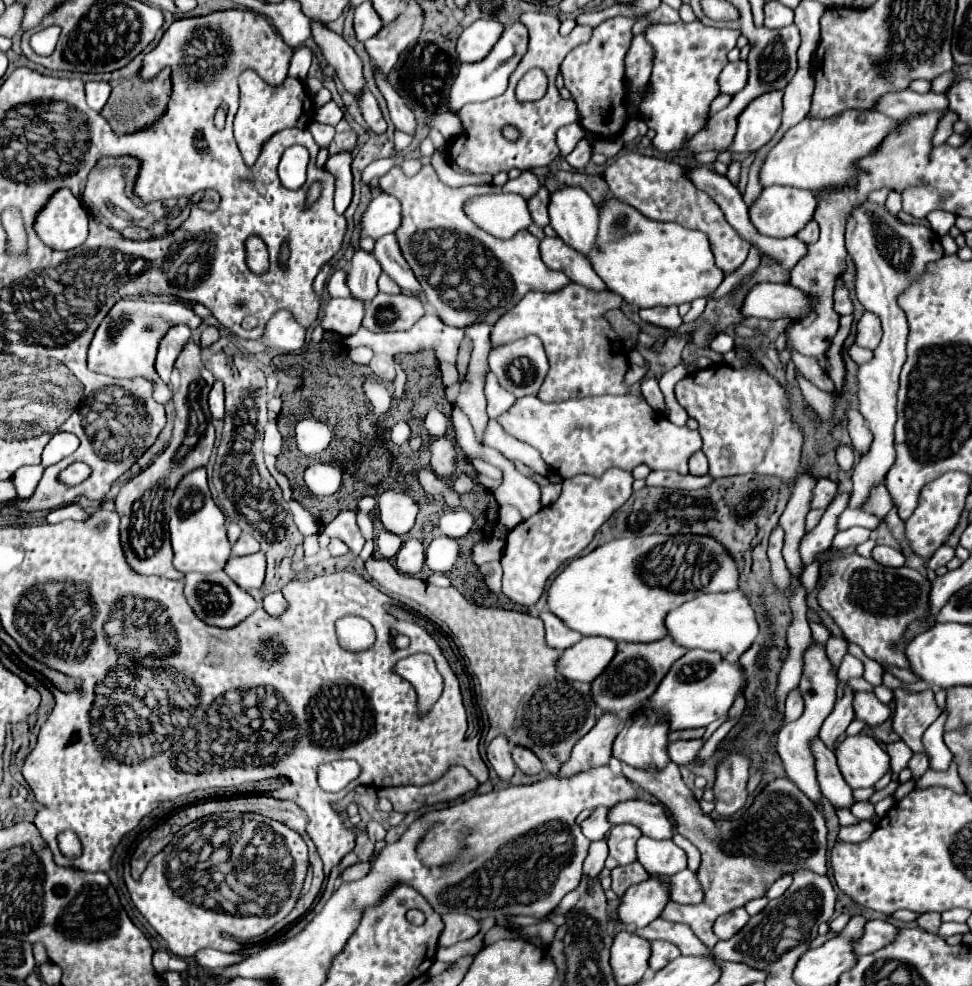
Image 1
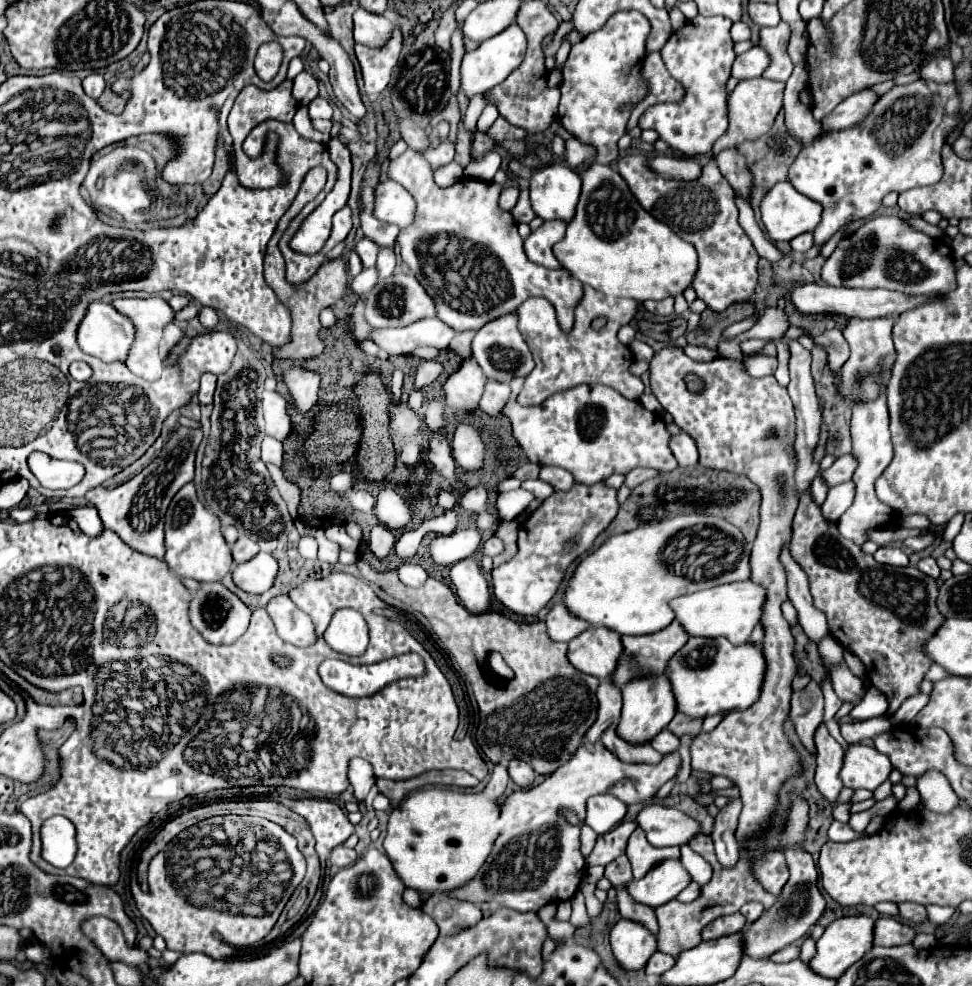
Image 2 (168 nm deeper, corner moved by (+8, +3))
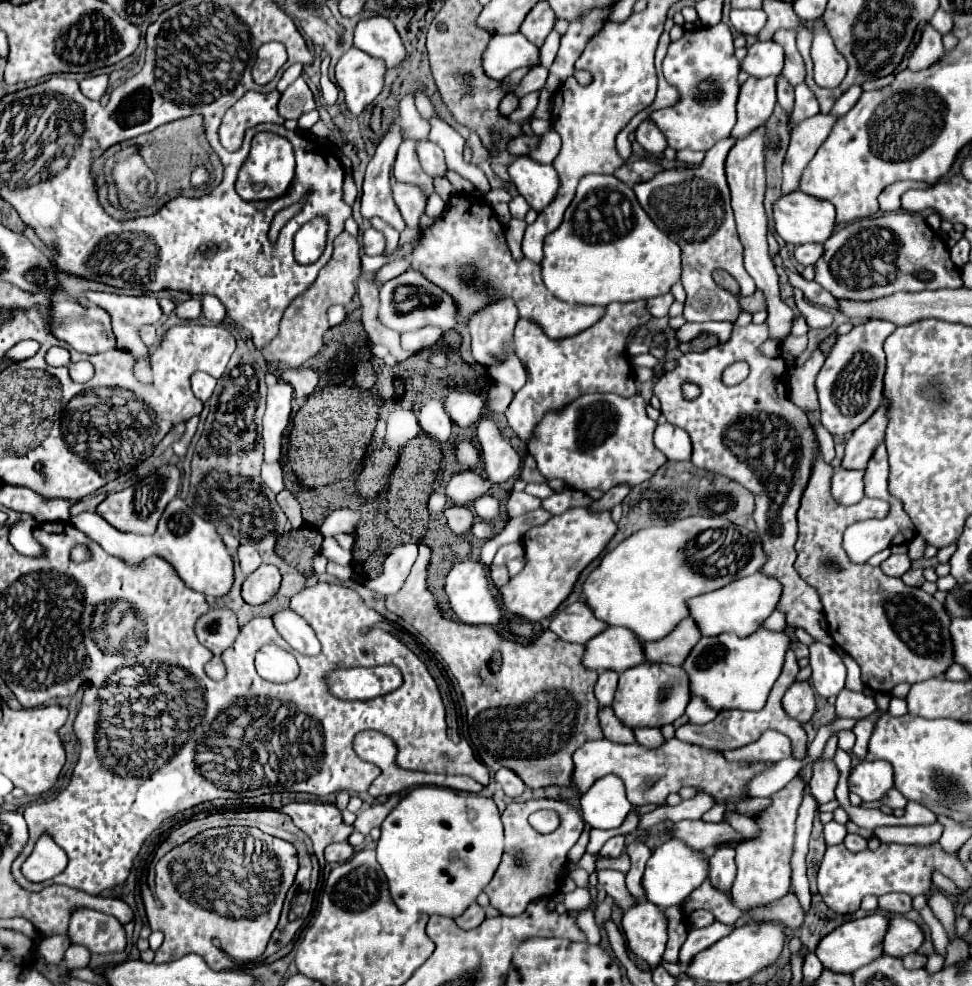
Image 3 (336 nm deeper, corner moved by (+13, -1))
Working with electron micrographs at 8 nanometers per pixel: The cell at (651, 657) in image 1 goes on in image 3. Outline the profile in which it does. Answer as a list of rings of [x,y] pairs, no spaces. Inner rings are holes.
[[[687,617],[667,637],[653,643],[645,643],[645,655],[649,661],[655,663],[683,665],[685,657],[689,657],[693,645],[697,645],[699,639],[701,631],[697,629],[697,623],[691,617]]]

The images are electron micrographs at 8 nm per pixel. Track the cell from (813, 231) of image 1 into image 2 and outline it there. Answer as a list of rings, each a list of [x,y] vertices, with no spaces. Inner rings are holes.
[[[802,233],[802,235],[794,237],[794,239],[790,241],[790,245],[792,245],[794,251],[808,251],[808,249],[814,245],[814,241],[812,241],[812,233]]]

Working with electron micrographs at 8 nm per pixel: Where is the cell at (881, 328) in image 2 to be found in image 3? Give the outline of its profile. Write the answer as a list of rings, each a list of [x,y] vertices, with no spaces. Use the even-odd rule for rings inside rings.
[[[867,321],[853,327],[851,333],[839,335],[825,359],[815,383],[821,409],[821,423],[831,435],[849,435],[865,423],[883,401],[885,353],[883,341],[897,329],[889,321]]]

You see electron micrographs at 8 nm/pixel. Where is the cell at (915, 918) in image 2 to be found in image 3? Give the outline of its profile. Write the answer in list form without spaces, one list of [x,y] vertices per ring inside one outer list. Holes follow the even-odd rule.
[[[887,893],[879,897],[879,909],[881,911],[889,911],[889,913],[901,913],[905,915],[907,911],[911,911],[911,897],[905,893]]]

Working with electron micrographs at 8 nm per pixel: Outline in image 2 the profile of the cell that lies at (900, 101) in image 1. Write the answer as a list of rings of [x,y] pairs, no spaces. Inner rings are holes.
[[[872,89],[858,91],[846,97],[828,117],[822,119],[822,123],[826,125],[826,129],[834,129],[834,131],[860,125],[870,115],[870,109],[874,107],[874,101],[878,101],[878,97],[880,95],[874,93]]]

